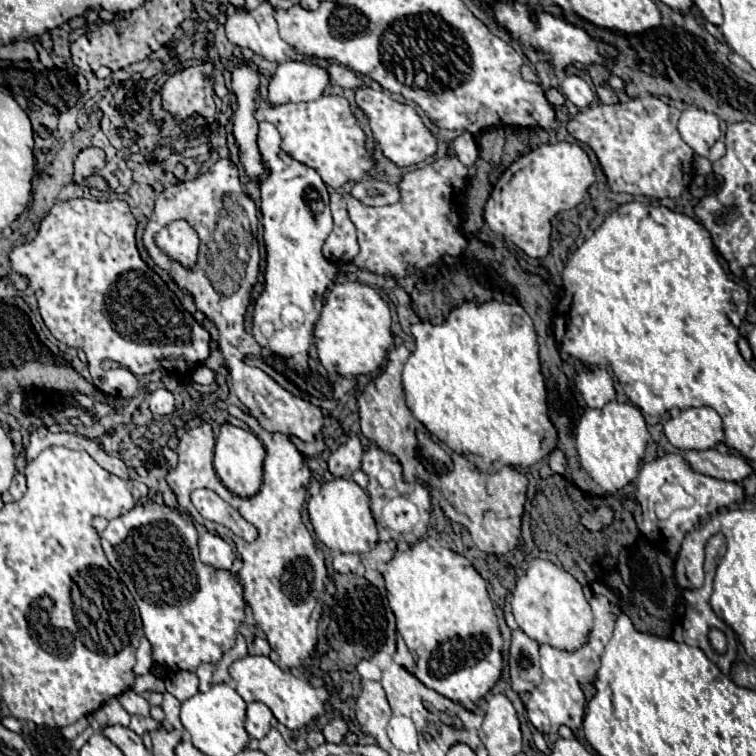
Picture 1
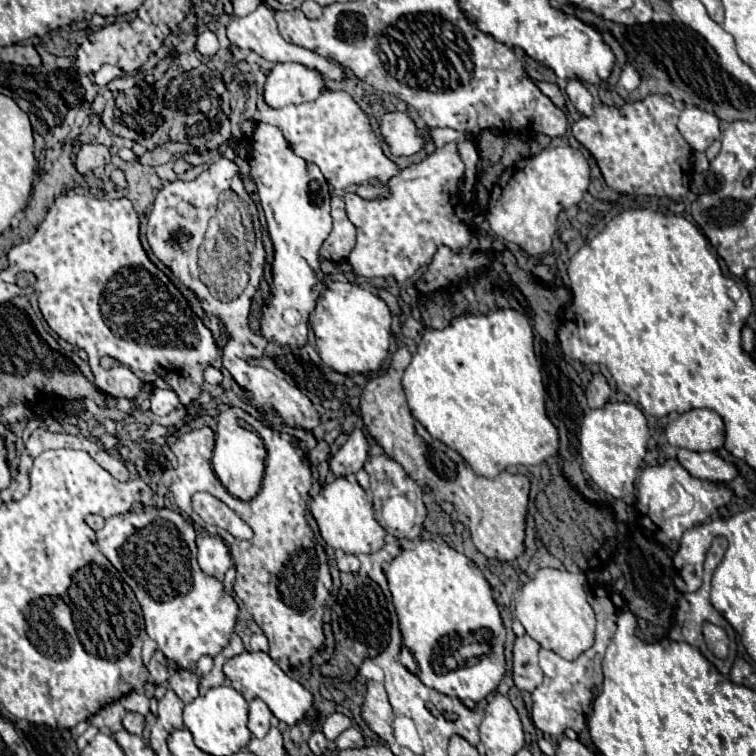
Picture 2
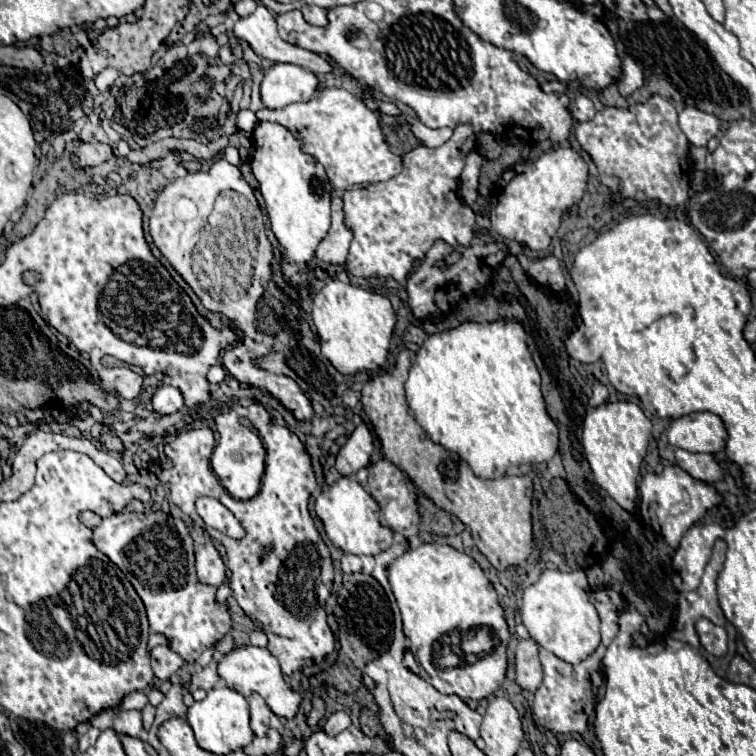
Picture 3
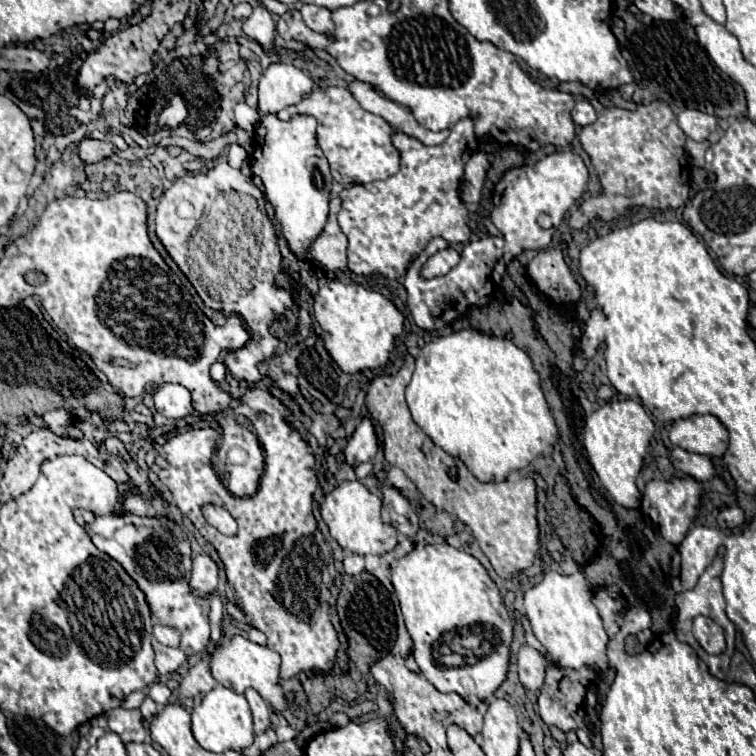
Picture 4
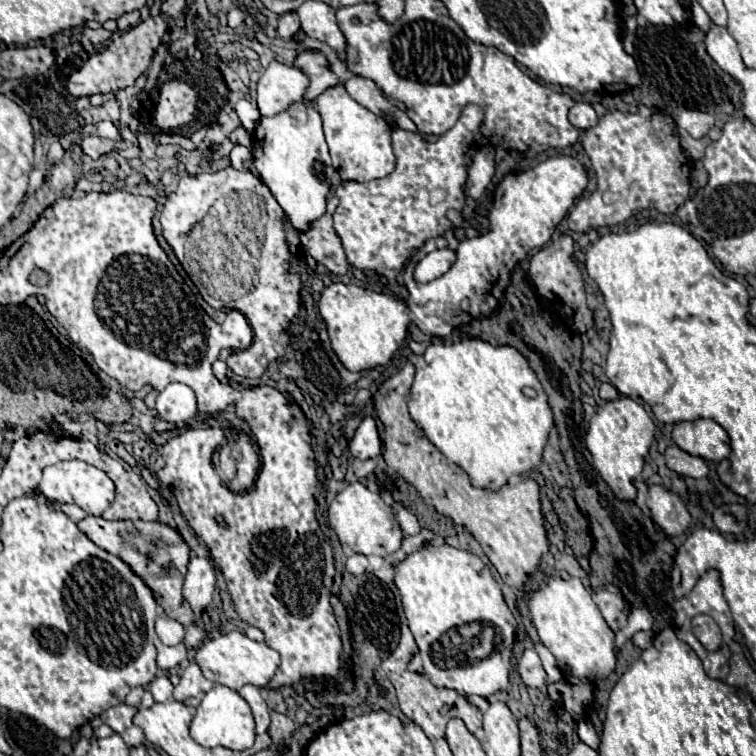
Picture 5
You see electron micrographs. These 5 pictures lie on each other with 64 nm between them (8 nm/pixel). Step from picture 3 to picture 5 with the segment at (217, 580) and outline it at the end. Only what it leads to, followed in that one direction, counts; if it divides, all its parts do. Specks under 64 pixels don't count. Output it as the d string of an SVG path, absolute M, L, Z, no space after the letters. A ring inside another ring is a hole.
M194 556L188 564L188 572L182 586L182 596L190 604L192 612L196 614L196 622L202 620L204 610L212 604L214 588L216 588L216 576L208 558Z

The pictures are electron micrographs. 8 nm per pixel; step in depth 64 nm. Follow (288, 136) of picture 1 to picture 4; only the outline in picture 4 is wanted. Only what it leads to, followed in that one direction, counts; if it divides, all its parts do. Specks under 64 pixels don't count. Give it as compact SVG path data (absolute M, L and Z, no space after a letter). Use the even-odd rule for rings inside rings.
M310 98L278 112L276 116L288 120L292 114L312 114L318 120L318 142L330 162L334 180L342 186L386 180L398 172L400 154L390 142L392 128L384 118L358 108L358 104L314 104ZM356 140L360 144L354 144Z

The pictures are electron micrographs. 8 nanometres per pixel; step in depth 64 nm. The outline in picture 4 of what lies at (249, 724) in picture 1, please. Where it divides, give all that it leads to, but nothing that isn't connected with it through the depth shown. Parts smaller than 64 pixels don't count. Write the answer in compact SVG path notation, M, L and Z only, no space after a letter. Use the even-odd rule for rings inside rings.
M248 688L248 692L244 692L250 708L252 708L252 716L254 716L254 732L262 734L268 726L270 726L270 718L272 718L272 708L270 704L252 688Z

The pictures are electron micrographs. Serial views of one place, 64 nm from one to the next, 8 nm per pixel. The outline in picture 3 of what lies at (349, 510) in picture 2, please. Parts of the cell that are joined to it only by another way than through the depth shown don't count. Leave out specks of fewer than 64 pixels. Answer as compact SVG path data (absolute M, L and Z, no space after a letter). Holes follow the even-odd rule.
M340 478L330 486L328 492L322 492L316 498L316 514L324 522L324 530L334 546L344 550L346 554L380 554L392 546L392 530L384 528L378 520L380 506L378 502L356 482L350 478Z

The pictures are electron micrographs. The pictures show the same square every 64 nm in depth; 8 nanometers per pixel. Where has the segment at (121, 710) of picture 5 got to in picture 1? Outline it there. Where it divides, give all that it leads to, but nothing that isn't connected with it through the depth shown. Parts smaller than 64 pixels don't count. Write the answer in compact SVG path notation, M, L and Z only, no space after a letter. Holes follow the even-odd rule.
M132 716L130 718L130 730L134 730L138 736L142 736L144 732L150 732L150 730L156 730L160 724L154 720L154 718L144 718L144 716Z

